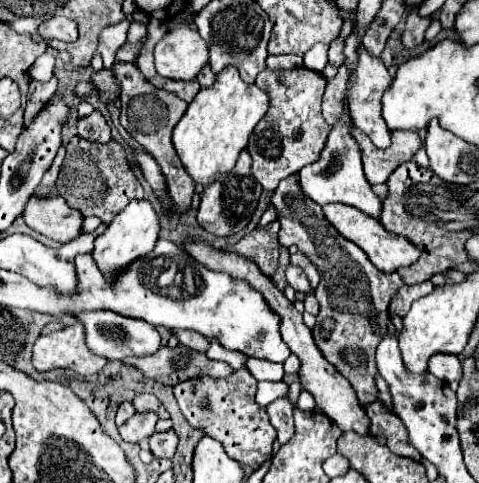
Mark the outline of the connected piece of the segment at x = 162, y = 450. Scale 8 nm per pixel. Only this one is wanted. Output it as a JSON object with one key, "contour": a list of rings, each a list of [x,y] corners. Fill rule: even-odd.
{"contour":[[[168,429],[164,433],[154,433],[150,437],[150,449],[154,453],[154,457],[172,457],[176,453],[176,445],[178,445],[178,437],[174,433],[174,429]]]}

